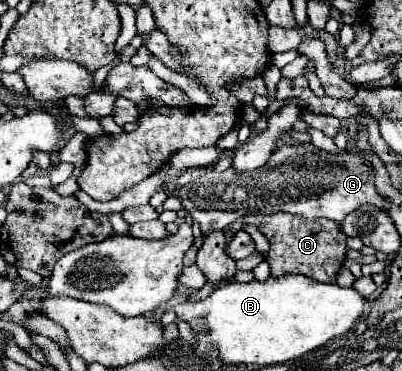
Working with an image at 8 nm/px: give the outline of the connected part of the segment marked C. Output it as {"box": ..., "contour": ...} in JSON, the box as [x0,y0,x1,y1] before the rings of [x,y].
{"box":[243,213,347,283],"contour":[[[275,213],[275,215],[247,215],[243,217],[245,225],[255,225],[271,243],[271,251],[267,261],[271,265],[271,275],[281,277],[287,273],[301,273],[315,281],[335,283],[339,269],[345,263],[345,239],[347,235],[341,231],[337,221],[331,219],[305,219],[295,217],[291,213]]]}

